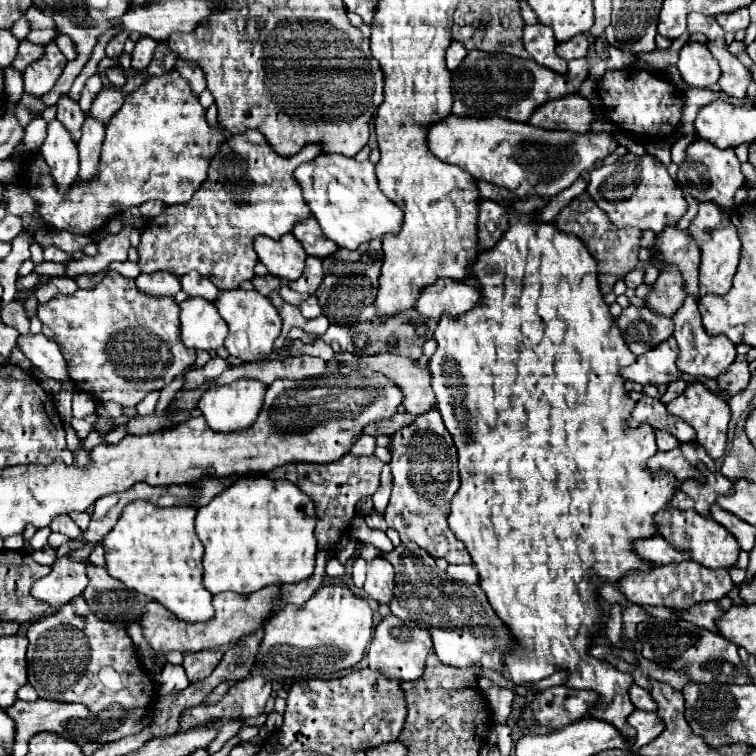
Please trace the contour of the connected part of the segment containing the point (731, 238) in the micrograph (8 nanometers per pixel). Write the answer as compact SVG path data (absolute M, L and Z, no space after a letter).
M701 203L699 213L689 225L689 231L693 233L693 239L697 241L701 249L701 267L699 267L699 297L713 293L713 295L725 295L731 289L731 279L735 275L737 263L739 263L739 251L741 241L737 237L735 227L729 221L729 215L721 213L721 209L715 203Z

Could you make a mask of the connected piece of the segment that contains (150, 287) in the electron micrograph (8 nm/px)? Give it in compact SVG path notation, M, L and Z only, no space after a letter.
M157 271L157 273L141 273L137 279L137 289L145 295L151 295L151 297L171 297L171 295L177 295L181 291L181 285L179 285L179 277L175 277L173 273L169 271Z

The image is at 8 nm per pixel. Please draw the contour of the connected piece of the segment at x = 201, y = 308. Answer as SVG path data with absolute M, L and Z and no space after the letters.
M189 297L179 305L181 309L181 339L191 349L215 351L223 347L227 327L211 301Z

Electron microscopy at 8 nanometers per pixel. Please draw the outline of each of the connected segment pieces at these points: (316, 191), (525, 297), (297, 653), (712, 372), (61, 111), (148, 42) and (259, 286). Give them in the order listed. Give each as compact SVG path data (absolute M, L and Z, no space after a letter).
M323 153L309 163L301 163L293 175L301 185L303 197L319 221L325 237L335 241L339 247L357 249L361 243L367 243L373 237L401 231L401 209L377 187L375 165L369 159L359 163L343 155Z
M507 207L509 213L509 229L505 235L497 241L497 245L489 251L481 251L477 259L469 265L469 275L471 279L477 281L477 289L481 291L479 303L467 311L467 315L457 317L455 321L449 315L443 315L439 319L439 325L435 329L435 341L437 349L433 357L427 363L427 371L431 373L433 379L433 393L437 397L437 409L443 417L445 427L453 435L457 453L459 453L459 475L461 475L461 487L451 499L451 513L449 513L449 527L461 539L473 559L473 565L479 571L479 585L485 591L489 603L497 611L497 615L503 619L503 623L511 629L515 639L519 641L517 653L507 653L505 655L505 667L513 683L525 685L531 681L545 679L553 675L557 669L567 669L569 671L569 681L565 683L567 687L573 689L593 689L599 693L601 701L597 703L595 709L591 709L591 717L603 719L611 725L615 725L627 739L635 737L633 727L629 727L627 717L635 709L627 689L633 683L633 677L629 673L621 673L617 669L611 669L611 665L591 657L587 653L591 635L597 629L599 623L599 609L595 607L595 585L589 583L587 577L599 575L603 581L615 583L621 575L633 569L647 571L649 563L643 561L641 557L635 555L633 551L633 541L639 537L653 537L655 531L655 521L653 515L661 509L665 509L673 497L673 491L677 487L675 477L671 473L649 473L647 469L647 459L657 453L655 447L655 433L653 427L649 425L639 425L637 429L631 429L627 425L627 419L635 407L631 401L629 393L623 389L625 379L621 379L619 369L625 365L635 363L635 355L625 347L625 341L621 339L621 331L615 327L615 319L609 313L609 305L605 303L601 289L599 289L599 279L597 279L597 259L589 255L585 243L577 239L577 235L569 235L561 231L553 221L541 221L539 211L535 213L519 213L511 207Z
M325 585L301 607L287 603L265 621L265 635L257 651L257 665L269 669L283 679L295 677L325 677L341 669L349 669L363 659L363 653L373 637L373 611L367 599L357 597L351 589L341 585Z
M687 297L683 307L671 317L675 323L675 333L673 337L677 339L679 345L679 359L677 359L677 367L681 373L689 373L689 375L705 375L709 379L715 379L717 375L721 375L723 371L727 371L727 367L733 363L735 359L735 345L725 337L725 335L717 335L711 337L701 323L701 315L699 315L699 307L697 307L697 299L695 297Z
M63 95L57 101L57 119L69 129L69 133L73 135L73 139L77 141L81 137L81 123L85 119L85 113L81 111L79 103L73 101L69 95Z
M141 37L133 49L133 57L131 57L133 69L145 69L151 63L157 45L159 45L159 41L149 39L149 37Z
M267 273L267 275L263 275L263 277L253 277L253 285L255 285L255 289L259 291L259 293L263 293L263 295L271 295L271 291L279 291L281 289L281 279L279 277L275 277L275 275L271 275L271 273Z

